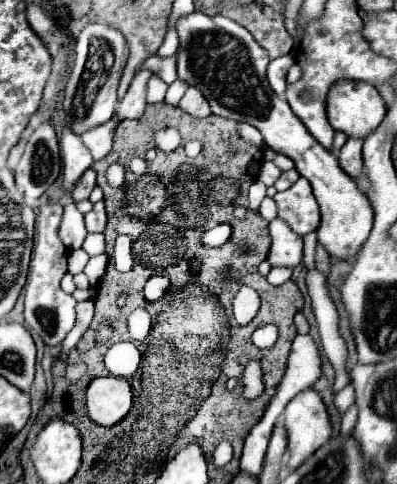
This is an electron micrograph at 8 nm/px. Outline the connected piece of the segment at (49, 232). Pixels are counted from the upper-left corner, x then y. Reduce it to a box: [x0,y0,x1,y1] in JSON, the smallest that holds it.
[25,204,75,346]

